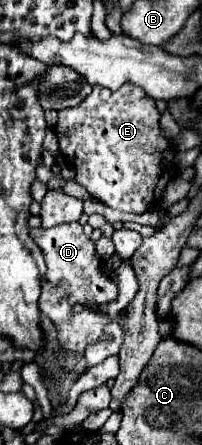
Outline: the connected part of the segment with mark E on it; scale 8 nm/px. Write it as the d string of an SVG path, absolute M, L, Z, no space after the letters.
M124 83L118 91L106 91L106 87L94 85L92 93L80 105L58 111L54 133L58 135L60 153L76 171L76 183L80 183L92 197L106 203L108 207L140 215L150 205L160 201L166 183L176 175L178 169L172 145L164 139L158 121L160 111L156 109L154 99L150 99L142 87Z

